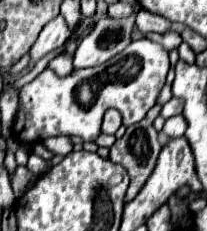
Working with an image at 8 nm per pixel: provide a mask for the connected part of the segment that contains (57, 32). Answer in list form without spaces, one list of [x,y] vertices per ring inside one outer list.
[[[54,17],[38,35],[34,47],[30,49],[30,63],[38,63],[48,51],[54,51],[56,47],[64,45],[70,37],[70,27],[66,25],[64,17]]]

